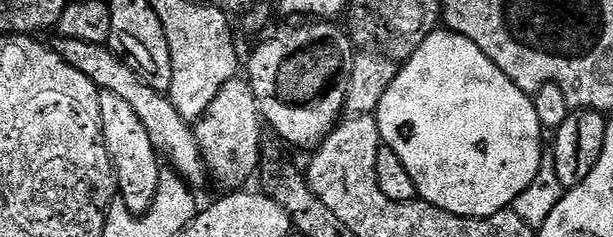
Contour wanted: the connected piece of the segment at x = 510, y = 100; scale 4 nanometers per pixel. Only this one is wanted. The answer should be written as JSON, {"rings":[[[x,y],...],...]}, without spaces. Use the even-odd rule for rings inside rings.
{"rings":[[[450,30],[431,32],[429,38],[425,38],[425,42],[421,42],[419,49],[400,67],[399,73],[393,78],[393,86],[389,86],[389,90],[385,90],[385,98],[381,98],[377,119],[380,141],[391,148],[393,154],[401,158],[405,170],[409,170],[409,175],[413,177],[413,182],[419,191],[418,199],[422,203],[432,204],[449,214],[458,216],[485,218],[510,209],[516,198],[525,190],[525,186],[529,186],[529,182],[537,178],[537,170],[541,166],[541,158],[545,151],[543,145],[545,129],[537,118],[534,99],[528,93],[521,91],[512,80],[505,78],[503,71],[471,39]]]}

